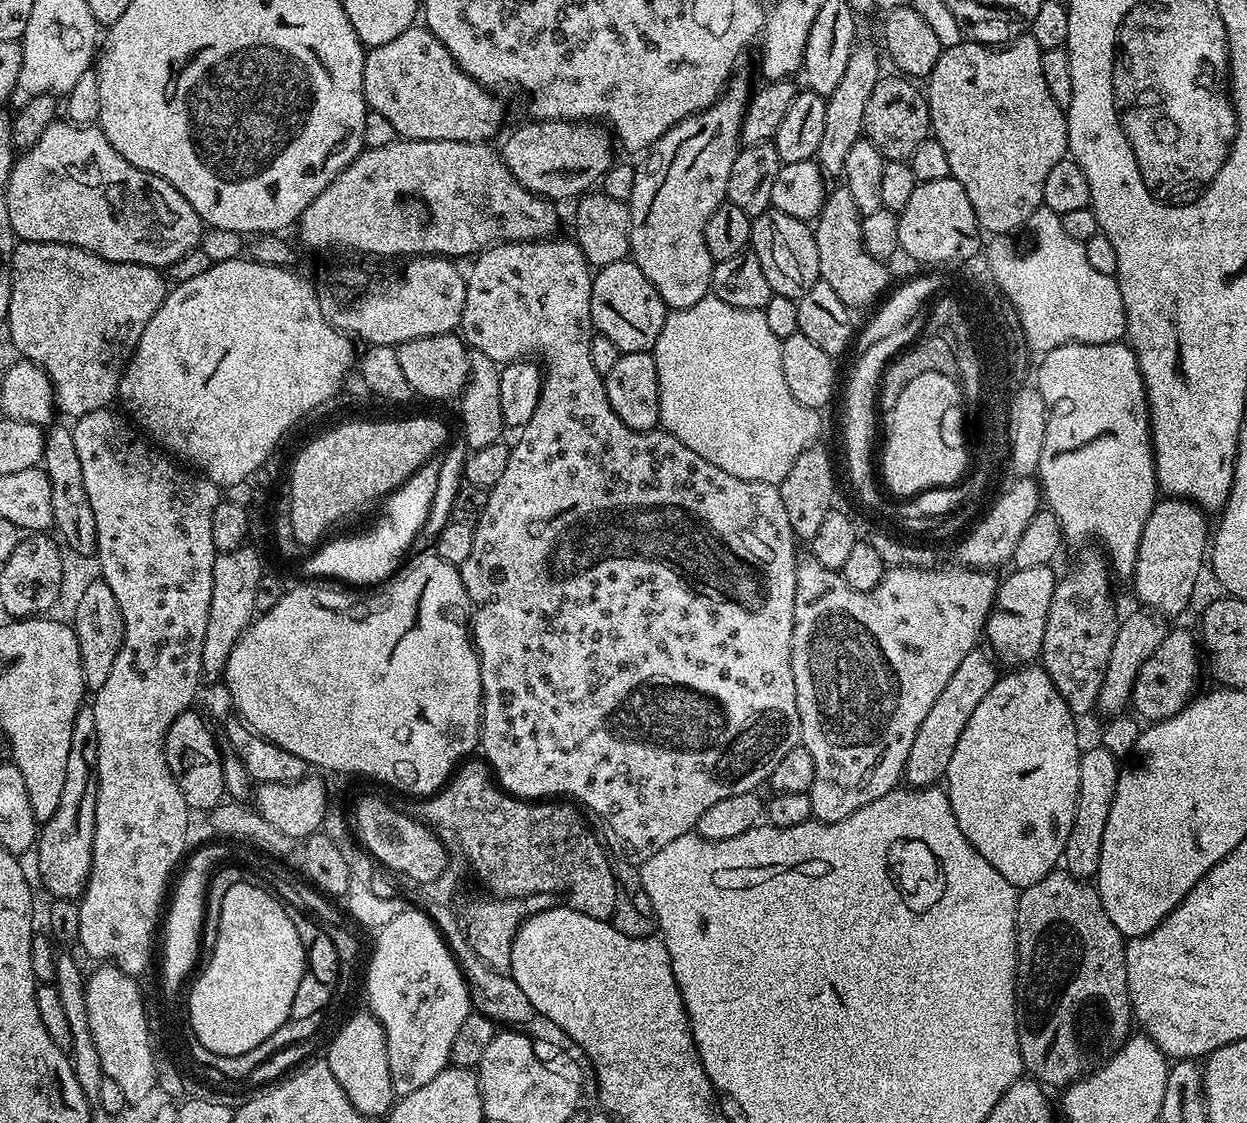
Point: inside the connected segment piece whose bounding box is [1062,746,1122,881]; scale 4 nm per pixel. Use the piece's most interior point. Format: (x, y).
(1098, 772)

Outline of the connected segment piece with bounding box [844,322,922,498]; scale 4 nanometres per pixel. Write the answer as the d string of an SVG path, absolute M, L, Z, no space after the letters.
M913 322L902 326L894 334L887 335L882 342L877 342L872 346L872 351L859 353L860 361L856 364L856 369L852 372L852 377L848 380L848 397L844 400L844 456L848 459L848 476L852 479L852 484L856 487L856 492L860 498L866 498L870 490L877 488L878 476L872 473L872 443L878 440L878 428L876 432L876 412L878 413L878 389L882 383L879 375L880 365L885 363L886 358L892 358L894 355L903 353L921 335L922 328L919 323Z

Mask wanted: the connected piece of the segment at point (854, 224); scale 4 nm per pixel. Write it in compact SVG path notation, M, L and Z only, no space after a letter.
M837 186L833 192L831 189L825 195L822 210L814 221L820 279L830 282L834 294L838 294L838 298L842 298L842 302L850 310L864 308L867 304L875 305L890 288L889 265L885 261L874 259L864 248L861 219L858 206L854 206L854 197L850 195L850 190Z

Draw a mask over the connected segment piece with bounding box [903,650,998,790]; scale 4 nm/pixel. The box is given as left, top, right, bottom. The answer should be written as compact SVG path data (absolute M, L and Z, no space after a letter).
M974 650L958 662L958 670L950 674L950 682L946 682L942 694L934 698L934 706L930 706L930 710L926 710L926 718L920 720L918 734L912 736L910 754L906 754L904 759L903 779L917 790L939 785L947 777L954 746L958 746L958 738L962 738L962 730L966 730L970 714L974 714L978 702L982 702L996 684L997 661L987 651L980 651Z

